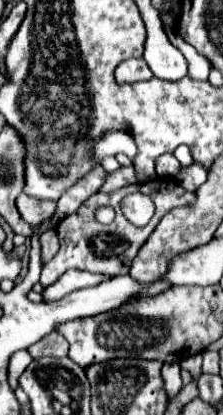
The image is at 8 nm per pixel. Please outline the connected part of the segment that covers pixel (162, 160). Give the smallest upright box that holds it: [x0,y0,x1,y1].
[155,154,181,178]

